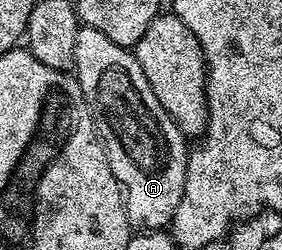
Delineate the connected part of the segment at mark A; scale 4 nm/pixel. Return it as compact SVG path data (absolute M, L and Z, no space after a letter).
M83 26L78 30L78 38L74 38L74 75L80 84L92 120L96 123L96 133L108 155L110 170L124 193L124 209L129 225L140 232L167 229L174 218L174 210L178 210L178 202L182 202L188 169L189 141L180 133L170 114L162 110L162 102L154 98L154 90L150 90L150 82L146 82L146 74L142 74L142 66L138 66L135 55L129 49L110 42L110 38L102 34L102 30Z

